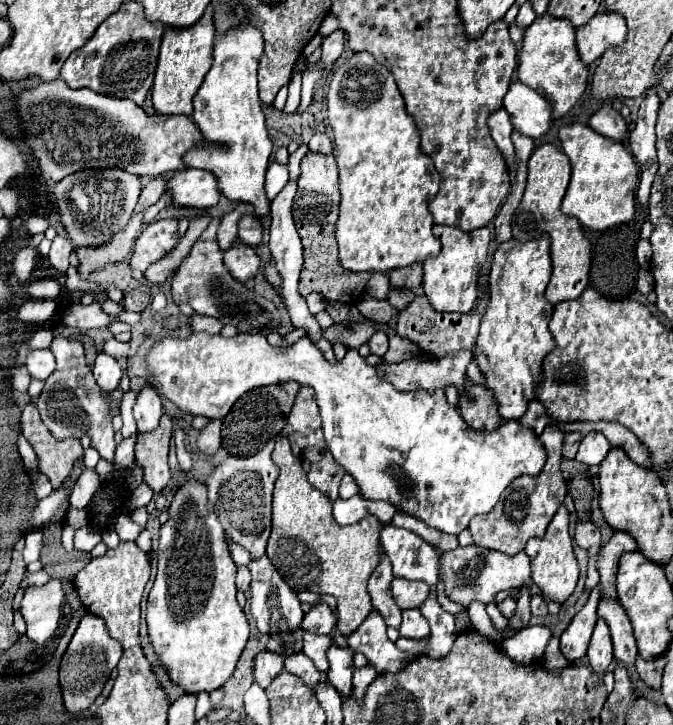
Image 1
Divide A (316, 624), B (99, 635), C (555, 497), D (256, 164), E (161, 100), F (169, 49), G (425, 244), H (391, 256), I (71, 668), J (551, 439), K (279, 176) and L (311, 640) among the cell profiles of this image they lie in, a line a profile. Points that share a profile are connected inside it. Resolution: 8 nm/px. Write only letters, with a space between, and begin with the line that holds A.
A
B I
C J
D
E F
G H
K
L

